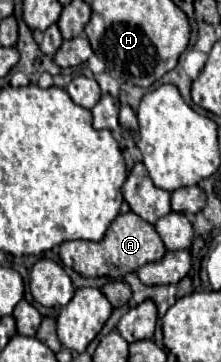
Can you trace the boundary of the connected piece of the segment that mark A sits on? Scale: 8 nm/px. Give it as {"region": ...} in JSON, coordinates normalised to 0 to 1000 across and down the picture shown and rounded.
{"region":[[[602,586],[538,591],[511,619],[484,630],[466,663],[412,669],[412,663],[303,663],[276,674],[267,707],[294,735],[330,740],[367,762],[430,768],[430,762],[493,762],[493,768],[557,768],[584,751],[611,751],[629,735],[665,724],[729,718],[747,707],[747,674],[719,657],[692,619],[656,613]]]}

